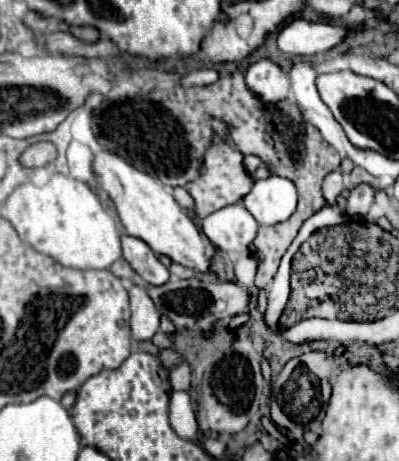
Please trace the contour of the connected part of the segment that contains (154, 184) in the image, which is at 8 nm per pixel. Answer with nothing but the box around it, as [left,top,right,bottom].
[93,149,209,273]

